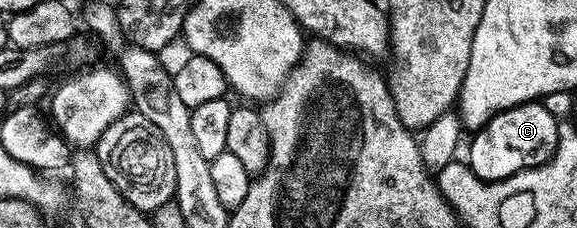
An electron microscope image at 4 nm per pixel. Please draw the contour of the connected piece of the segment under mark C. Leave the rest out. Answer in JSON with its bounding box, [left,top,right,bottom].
[465,102,560,181]

